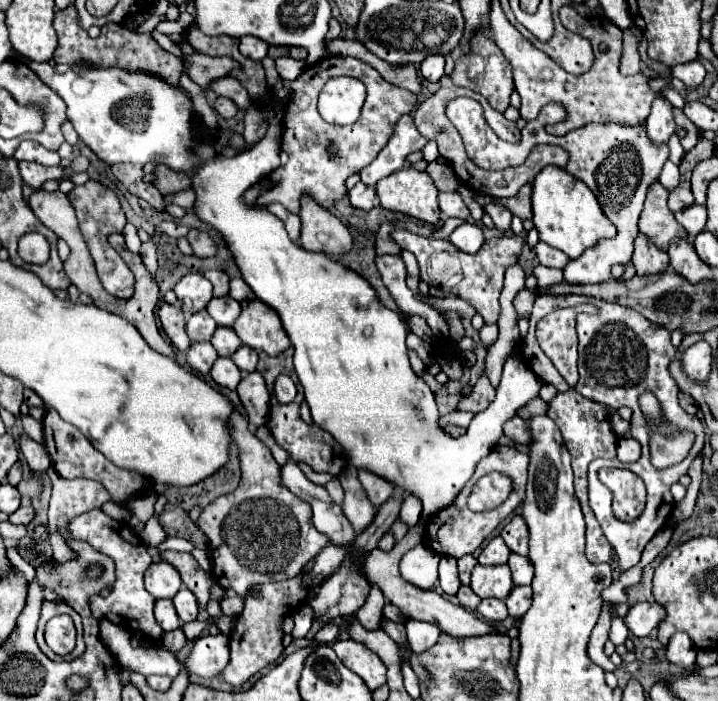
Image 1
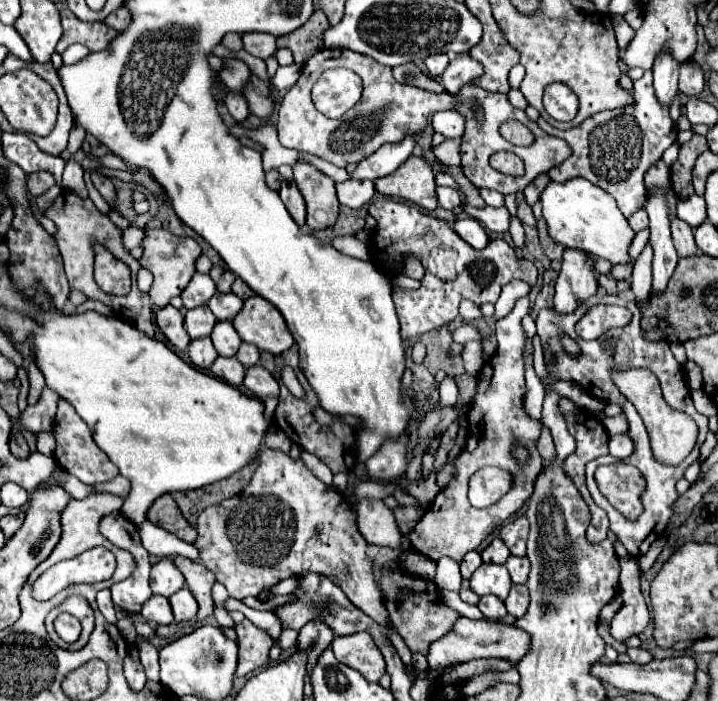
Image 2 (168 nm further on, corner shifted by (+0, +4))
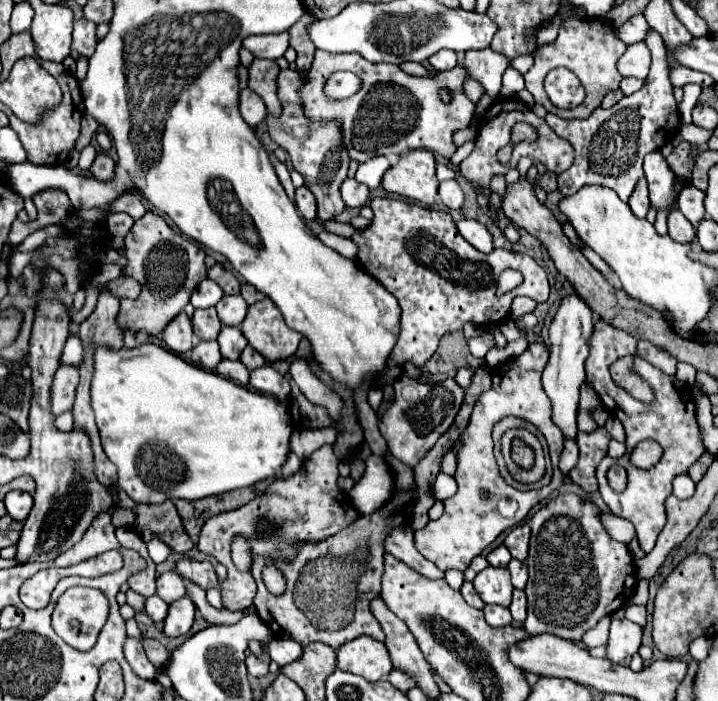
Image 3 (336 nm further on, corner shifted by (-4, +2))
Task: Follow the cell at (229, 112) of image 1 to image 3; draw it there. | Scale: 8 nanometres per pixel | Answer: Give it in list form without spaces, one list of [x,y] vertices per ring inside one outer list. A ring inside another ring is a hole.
[[[242,89],[240,91],[240,113],[250,127],[256,127],[258,123],[266,119],[268,109],[266,109],[266,103],[254,91]]]

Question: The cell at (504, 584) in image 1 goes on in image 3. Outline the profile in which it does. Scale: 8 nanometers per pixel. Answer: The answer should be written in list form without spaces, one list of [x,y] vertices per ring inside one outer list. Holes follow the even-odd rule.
[[[486,567],[480,571],[474,579],[476,593],[484,603],[492,605],[502,605],[508,607],[512,601],[512,583],[510,583],[510,573],[508,569],[496,569],[496,567]]]

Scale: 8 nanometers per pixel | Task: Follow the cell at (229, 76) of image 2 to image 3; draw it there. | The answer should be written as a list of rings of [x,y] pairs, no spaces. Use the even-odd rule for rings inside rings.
[[[254,59],[254,63],[250,65],[250,89],[264,99],[266,107],[276,117],[280,117],[280,99],[276,91],[278,73],[278,63],[270,59]]]

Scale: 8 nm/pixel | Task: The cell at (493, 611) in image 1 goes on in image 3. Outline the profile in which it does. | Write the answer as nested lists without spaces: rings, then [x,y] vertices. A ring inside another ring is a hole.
[[[486,605],[484,615],[486,615],[488,625],[492,625],[492,627],[506,627],[506,625],[510,625],[514,621],[510,611],[500,607],[500,605]]]

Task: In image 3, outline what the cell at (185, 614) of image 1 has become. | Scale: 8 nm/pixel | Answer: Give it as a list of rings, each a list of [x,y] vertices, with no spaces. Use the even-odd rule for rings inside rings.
[[[188,597],[174,601],[164,619],[164,635],[178,637],[178,635],[188,633],[192,627],[192,621],[194,621],[194,613],[196,613],[196,607]]]

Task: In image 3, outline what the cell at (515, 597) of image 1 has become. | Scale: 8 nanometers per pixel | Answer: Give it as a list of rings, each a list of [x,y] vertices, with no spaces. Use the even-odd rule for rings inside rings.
[[[514,591],[510,613],[512,613],[514,621],[524,623],[524,619],[526,619],[526,595],[524,595],[524,591]]]

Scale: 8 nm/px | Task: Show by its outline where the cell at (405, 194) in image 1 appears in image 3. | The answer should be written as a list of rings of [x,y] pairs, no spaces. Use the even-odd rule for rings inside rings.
[[[424,149],[400,155],[398,163],[384,173],[382,187],[388,193],[398,193],[406,199],[432,205],[438,195],[434,155]]]

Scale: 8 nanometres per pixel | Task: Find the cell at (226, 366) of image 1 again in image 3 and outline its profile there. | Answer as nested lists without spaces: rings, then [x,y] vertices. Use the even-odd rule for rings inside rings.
[[[222,359],[218,363],[216,373],[230,381],[236,381],[238,385],[248,385],[248,377],[250,377],[250,371],[240,361],[228,361],[228,359]]]

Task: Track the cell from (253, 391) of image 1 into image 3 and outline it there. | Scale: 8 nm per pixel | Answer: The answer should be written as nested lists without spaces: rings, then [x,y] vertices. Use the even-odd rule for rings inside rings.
[[[270,365],[254,369],[250,373],[250,385],[266,395],[274,395],[280,401],[288,401],[290,397],[290,383]]]

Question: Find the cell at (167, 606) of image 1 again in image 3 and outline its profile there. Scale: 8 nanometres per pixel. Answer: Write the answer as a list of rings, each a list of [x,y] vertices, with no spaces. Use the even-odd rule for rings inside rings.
[[[158,595],[148,597],[144,609],[146,609],[146,613],[150,615],[152,621],[164,621],[164,617],[168,615],[168,605]]]

